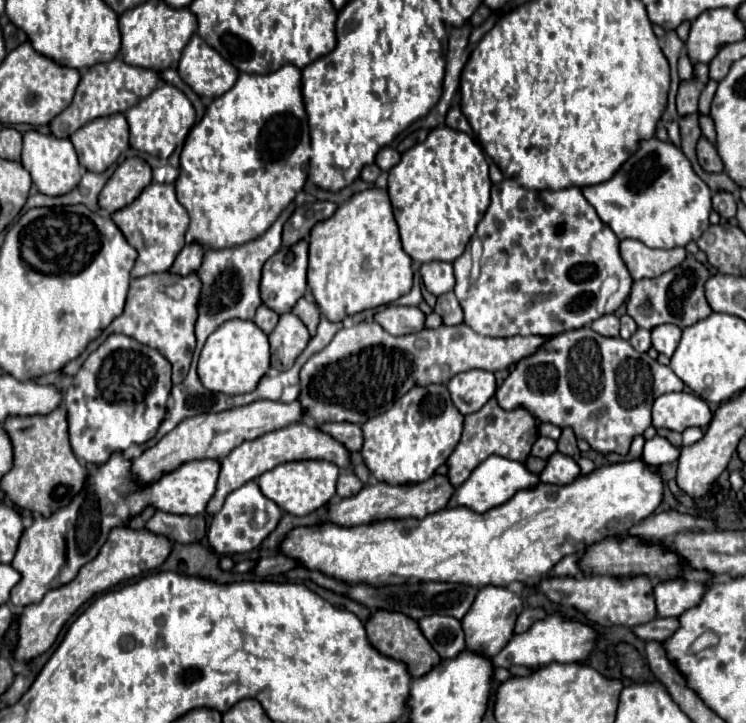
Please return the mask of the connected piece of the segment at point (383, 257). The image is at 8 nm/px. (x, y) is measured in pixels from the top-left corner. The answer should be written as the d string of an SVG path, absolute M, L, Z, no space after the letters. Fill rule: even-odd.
M372 188L354 194L348 202L340 204L332 218L318 222L310 232L310 250L308 250L308 288L316 300L318 310L330 322L342 322L346 316L354 316L362 310L378 308L398 300L408 294L412 288L412 258L402 250L398 226L392 214L390 198L384 190ZM368 260L370 270L362 270L362 262Z

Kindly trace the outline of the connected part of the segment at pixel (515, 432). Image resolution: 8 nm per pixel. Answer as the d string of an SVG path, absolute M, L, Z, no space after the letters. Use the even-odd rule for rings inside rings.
M492 396L482 410L468 414L464 418L464 430L462 430L462 438L458 442L458 446L454 448L454 452L448 456L446 466L448 466L448 480L452 486L460 486L470 474L472 470L478 466L478 462L484 462L488 456L496 454L508 460L516 460L516 462L526 462L532 444L538 438L538 424L536 418L526 412L526 410L502 410L496 402L496 398Z

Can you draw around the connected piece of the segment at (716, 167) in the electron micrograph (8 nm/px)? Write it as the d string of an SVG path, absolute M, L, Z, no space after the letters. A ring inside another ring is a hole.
M704 136L698 140L698 162L706 172L722 172L724 164L718 156L716 146L712 146Z

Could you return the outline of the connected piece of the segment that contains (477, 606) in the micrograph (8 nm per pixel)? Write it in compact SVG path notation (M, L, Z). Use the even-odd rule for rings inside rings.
M486 586L486 588L478 590L474 604L466 612L466 616L460 620L464 636L466 636L466 640L464 640L466 650L480 654L480 656L486 656L486 658L496 656L498 650L502 650L502 646L506 646L506 642L512 638L514 624L516 624L516 618L522 612L522 608L524 608L522 598L516 596L514 592L510 592L508 588Z

